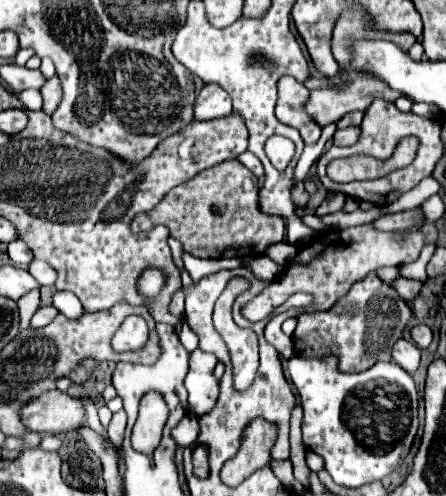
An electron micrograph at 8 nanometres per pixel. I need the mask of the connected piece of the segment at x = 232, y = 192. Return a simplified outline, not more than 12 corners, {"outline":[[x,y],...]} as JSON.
{"outline":[[225,160],[131,228],[165,224],[185,252],[251,258],[285,238],[257,178]]}

